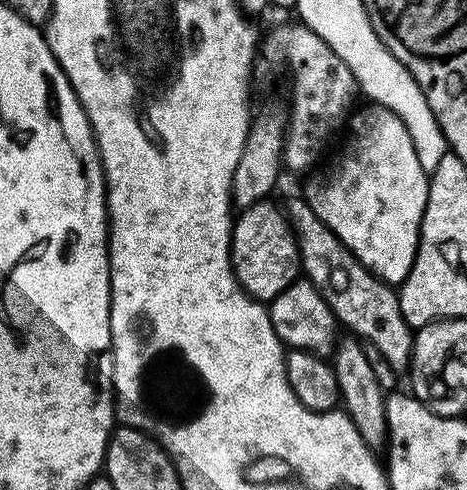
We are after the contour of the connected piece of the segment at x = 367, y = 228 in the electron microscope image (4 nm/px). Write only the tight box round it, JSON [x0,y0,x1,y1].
[303,103,429,286]

